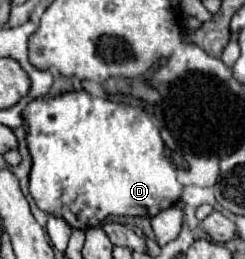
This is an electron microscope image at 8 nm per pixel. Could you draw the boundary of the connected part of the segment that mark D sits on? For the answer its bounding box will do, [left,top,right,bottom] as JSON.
[23,88,183,230]

